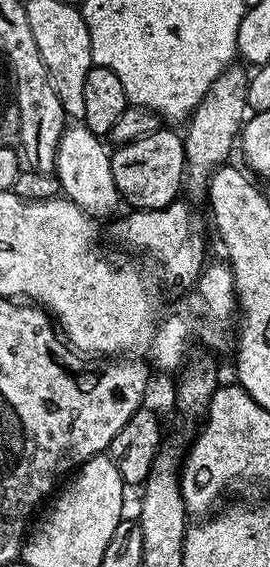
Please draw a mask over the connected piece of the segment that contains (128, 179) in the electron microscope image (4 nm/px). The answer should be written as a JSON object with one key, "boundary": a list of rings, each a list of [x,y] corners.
{"boundary":[[[160,127],[136,143],[117,146],[111,152],[112,179],[116,179],[118,196],[123,202],[135,209],[163,209],[179,200],[181,189],[184,189],[186,171],[186,143],[170,127]]]}

